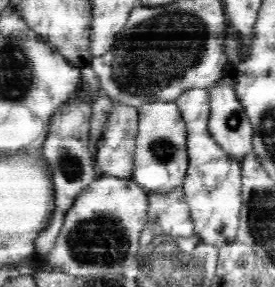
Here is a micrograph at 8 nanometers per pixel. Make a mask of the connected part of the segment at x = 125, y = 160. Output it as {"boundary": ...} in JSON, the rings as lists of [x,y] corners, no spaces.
{"boundary":[[[115,103],[108,120],[102,129],[100,140],[95,144],[95,164],[98,174],[110,174],[118,178],[132,176],[135,159],[135,139],[139,125],[139,114],[136,107]]]}

